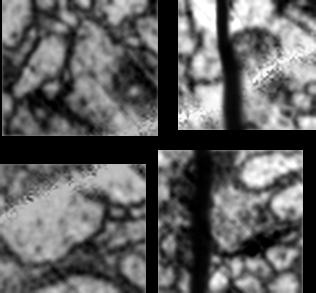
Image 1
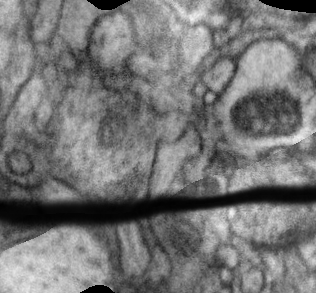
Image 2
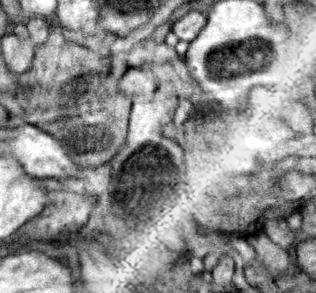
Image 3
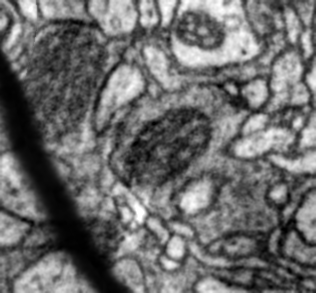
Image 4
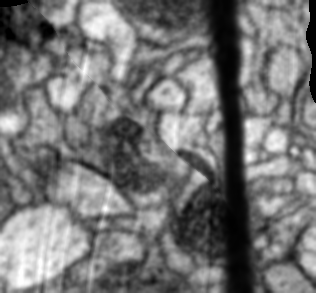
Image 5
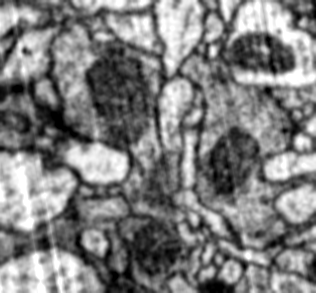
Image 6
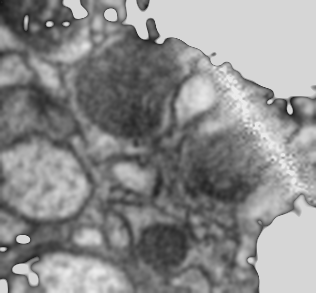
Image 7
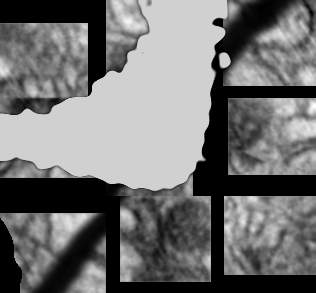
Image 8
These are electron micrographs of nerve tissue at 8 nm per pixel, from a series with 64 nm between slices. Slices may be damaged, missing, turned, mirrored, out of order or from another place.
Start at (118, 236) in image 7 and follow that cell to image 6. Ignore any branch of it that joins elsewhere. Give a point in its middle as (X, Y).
(118, 261)

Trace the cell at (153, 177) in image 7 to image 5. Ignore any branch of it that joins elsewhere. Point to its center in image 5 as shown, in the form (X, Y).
(92, 197)

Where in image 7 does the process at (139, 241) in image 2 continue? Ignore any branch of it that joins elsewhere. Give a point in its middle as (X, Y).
(85, 238)

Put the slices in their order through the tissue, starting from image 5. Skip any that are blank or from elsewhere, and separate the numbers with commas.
5, 3, 2, 1, 6, 8, 4, 7

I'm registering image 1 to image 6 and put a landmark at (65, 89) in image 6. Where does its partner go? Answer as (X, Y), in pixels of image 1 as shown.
(88, 93)

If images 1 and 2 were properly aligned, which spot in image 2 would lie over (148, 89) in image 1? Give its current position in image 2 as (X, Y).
(134, 132)

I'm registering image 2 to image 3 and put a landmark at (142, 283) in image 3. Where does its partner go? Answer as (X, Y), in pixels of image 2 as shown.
(173, 292)

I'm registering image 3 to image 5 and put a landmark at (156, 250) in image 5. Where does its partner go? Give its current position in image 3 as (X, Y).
(97, 211)

